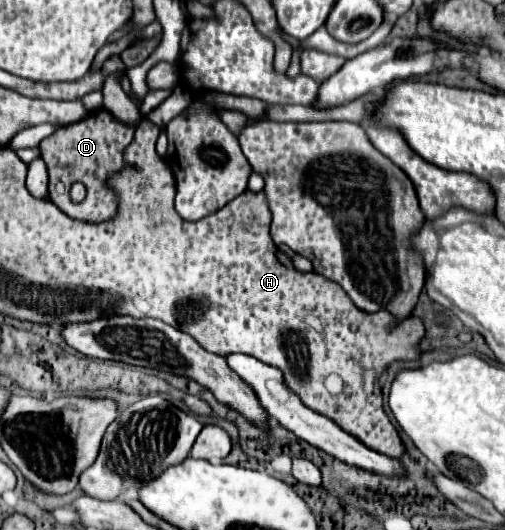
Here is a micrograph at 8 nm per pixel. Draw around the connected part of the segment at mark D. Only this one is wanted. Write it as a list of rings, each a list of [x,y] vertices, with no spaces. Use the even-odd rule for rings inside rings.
[[[99,109],[99,111],[91,111],[85,119],[65,125],[61,127],[55,135],[47,137],[39,149],[41,149],[41,157],[47,163],[49,169],[49,199],[69,217],[73,219],[81,219],[81,221],[109,221],[117,215],[117,193],[107,185],[107,179],[115,173],[119,173],[121,169],[125,169],[125,159],[123,159],[123,151],[125,147],[131,143],[135,133],[135,127],[119,121],[115,115],[107,113],[107,109]],[[73,183],[83,183],[87,187],[87,197],[81,203],[73,203],[69,197],[69,189]]]

